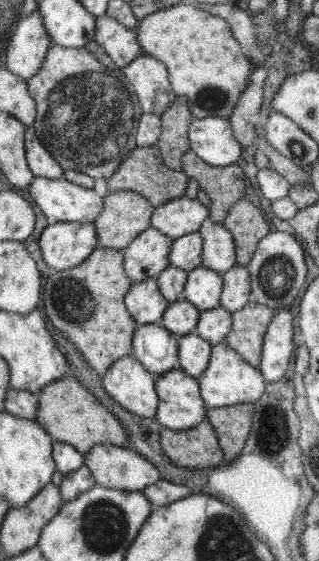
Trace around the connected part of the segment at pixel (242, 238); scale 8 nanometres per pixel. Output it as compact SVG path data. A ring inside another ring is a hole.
M242 198L230 209L223 221L230 230L236 244L236 263L247 266L256 251L258 242L270 231L274 231L262 209Z

